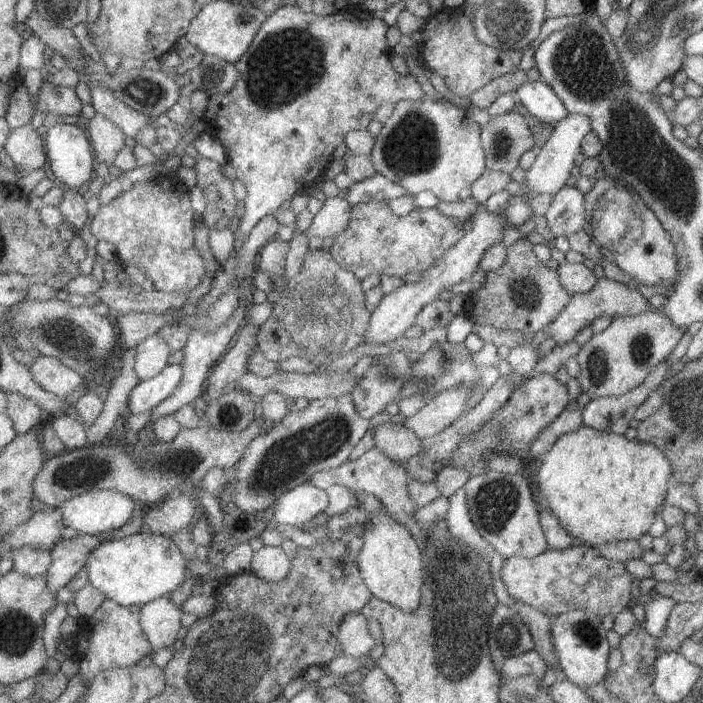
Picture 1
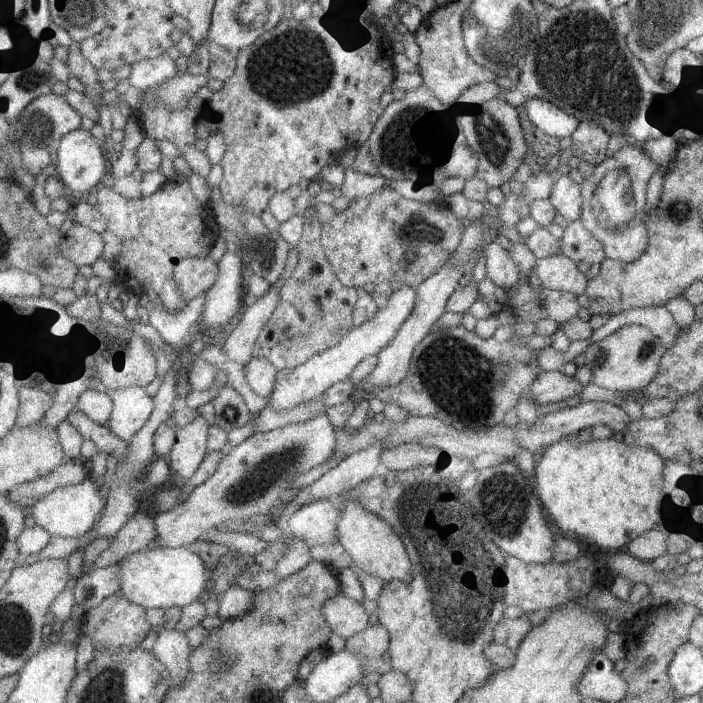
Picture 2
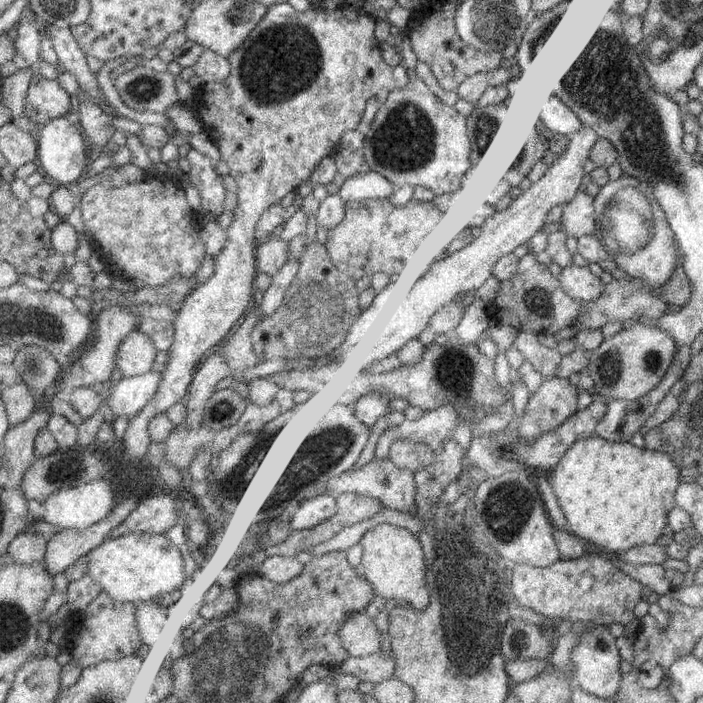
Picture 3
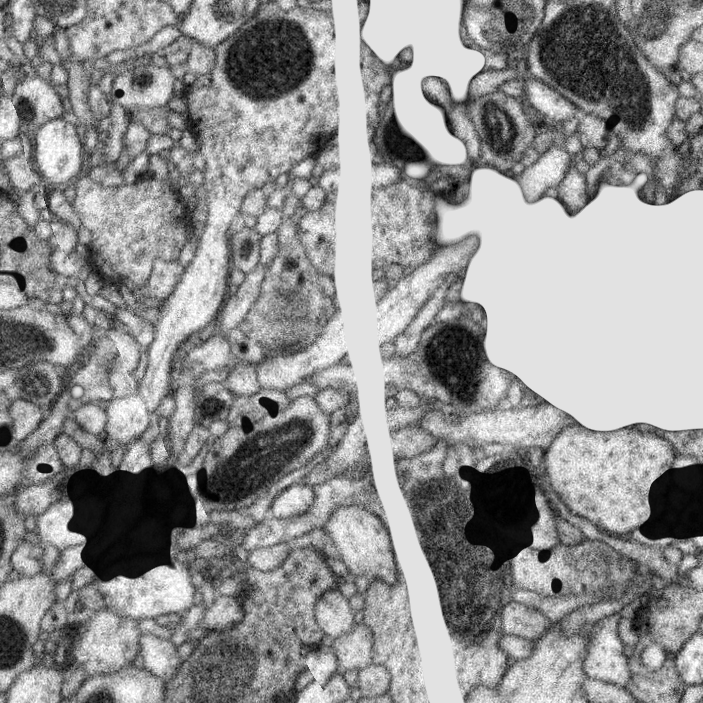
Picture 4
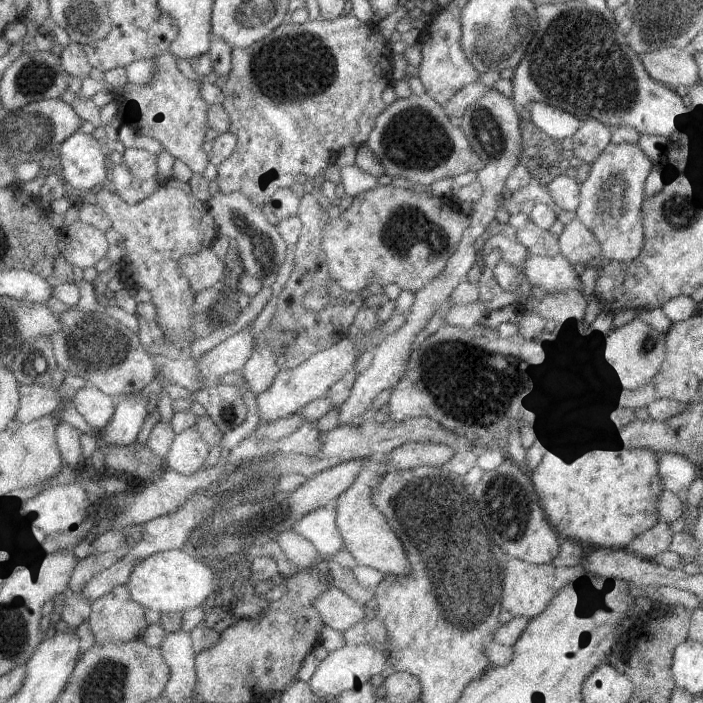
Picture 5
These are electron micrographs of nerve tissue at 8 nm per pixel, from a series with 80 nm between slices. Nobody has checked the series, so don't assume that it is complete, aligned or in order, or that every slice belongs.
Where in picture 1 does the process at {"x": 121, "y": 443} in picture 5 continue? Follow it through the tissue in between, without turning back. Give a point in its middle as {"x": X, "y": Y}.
{"x": 147, "y": 396}

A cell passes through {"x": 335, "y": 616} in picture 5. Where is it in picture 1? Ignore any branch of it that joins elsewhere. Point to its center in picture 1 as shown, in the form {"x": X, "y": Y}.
{"x": 353, "y": 636}

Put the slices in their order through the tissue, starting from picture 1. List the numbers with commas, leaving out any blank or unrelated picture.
1, 3, 4, 2, 5

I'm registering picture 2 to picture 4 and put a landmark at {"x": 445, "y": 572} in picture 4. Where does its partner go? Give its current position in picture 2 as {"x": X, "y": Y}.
{"x": 437, "y": 585}

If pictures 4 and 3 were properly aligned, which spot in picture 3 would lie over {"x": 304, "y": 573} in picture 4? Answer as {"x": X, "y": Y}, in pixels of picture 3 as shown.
{"x": 325, "y": 586}

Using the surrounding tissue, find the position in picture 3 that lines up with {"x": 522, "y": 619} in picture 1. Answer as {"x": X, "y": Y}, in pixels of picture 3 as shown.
{"x": 533, "y": 625}

